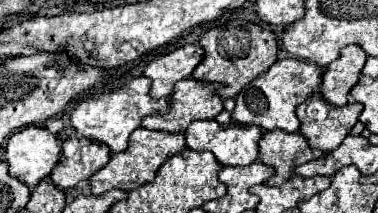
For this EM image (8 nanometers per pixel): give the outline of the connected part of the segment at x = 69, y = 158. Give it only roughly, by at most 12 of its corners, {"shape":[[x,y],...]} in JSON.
{"shape":[[65,139],[51,171],[59,189],[87,181],[111,157],[107,145]]}

